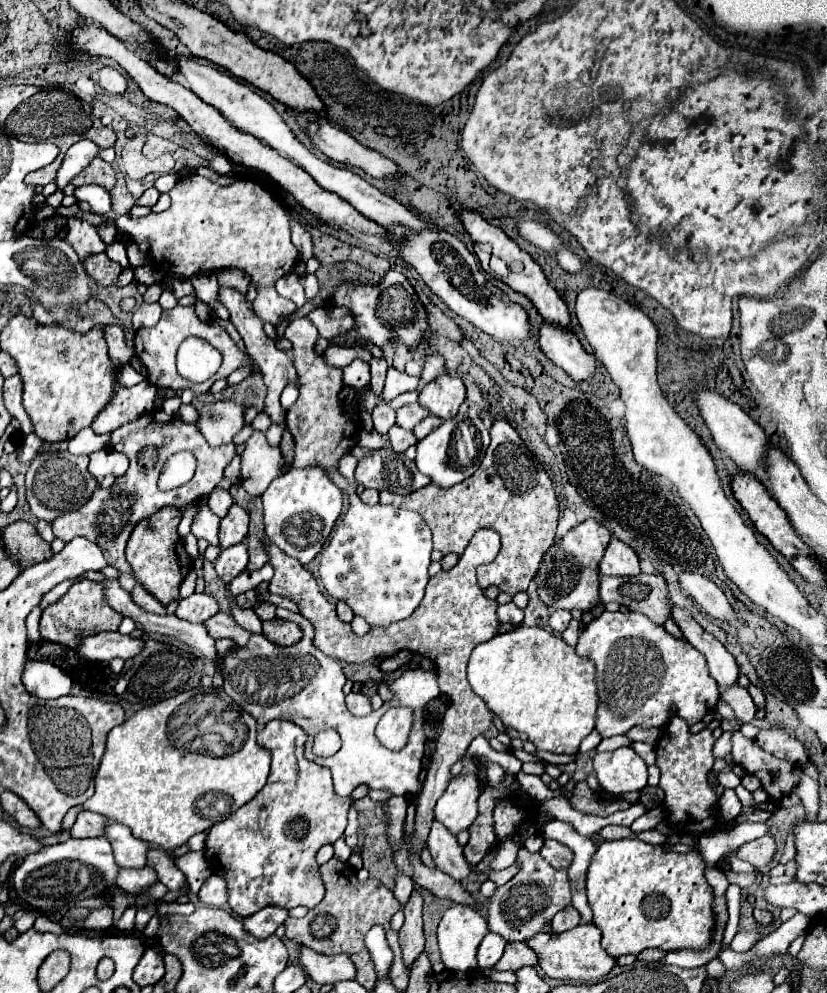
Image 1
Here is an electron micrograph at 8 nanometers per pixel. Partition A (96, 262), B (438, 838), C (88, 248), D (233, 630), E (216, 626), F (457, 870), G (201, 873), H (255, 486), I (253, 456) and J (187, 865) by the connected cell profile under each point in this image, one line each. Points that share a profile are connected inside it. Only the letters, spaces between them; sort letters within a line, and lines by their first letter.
A
B F
C
D E
G J
H I

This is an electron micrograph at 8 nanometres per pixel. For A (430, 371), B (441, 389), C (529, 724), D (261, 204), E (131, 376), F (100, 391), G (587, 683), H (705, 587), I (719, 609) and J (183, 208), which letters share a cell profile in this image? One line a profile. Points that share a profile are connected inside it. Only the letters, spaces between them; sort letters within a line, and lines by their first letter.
A
B
C G
D J
E
F
H I

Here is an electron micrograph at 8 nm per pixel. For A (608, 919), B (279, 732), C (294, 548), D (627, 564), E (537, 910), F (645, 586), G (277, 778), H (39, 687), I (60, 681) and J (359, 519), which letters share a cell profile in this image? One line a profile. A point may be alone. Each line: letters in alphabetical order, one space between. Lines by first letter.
A
B G
C
D
E
F
H I
J

